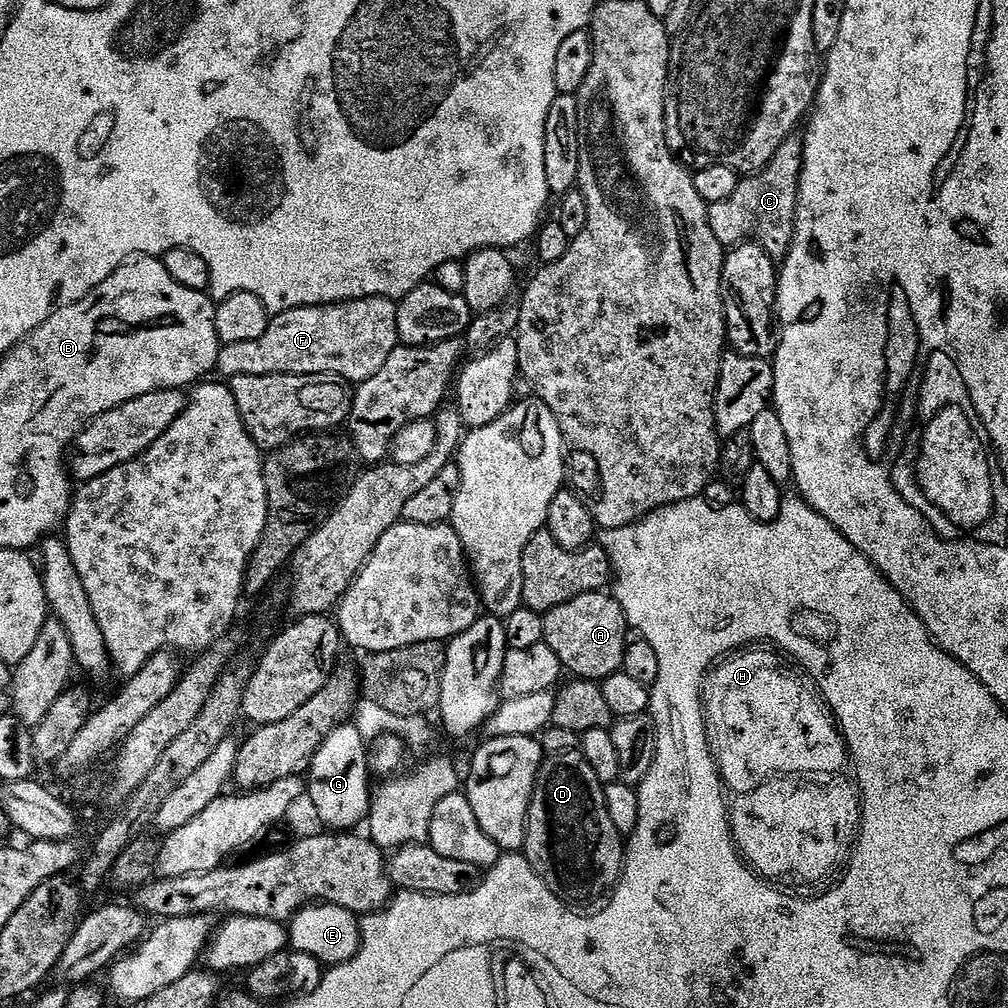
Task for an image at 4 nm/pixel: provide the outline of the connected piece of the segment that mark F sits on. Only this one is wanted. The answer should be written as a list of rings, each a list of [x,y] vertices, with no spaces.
[[[381,296],[368,300],[347,300],[344,304],[322,304],[317,308],[295,308],[289,312],[273,315],[268,321],[268,329],[256,341],[225,344],[220,349],[216,366],[224,378],[234,376],[319,376],[339,378],[341,381],[353,380],[358,386],[364,380],[374,378],[386,358],[398,347],[397,301]]]

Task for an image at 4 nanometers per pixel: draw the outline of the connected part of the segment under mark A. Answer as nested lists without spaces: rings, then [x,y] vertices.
[[[593,590],[561,604],[543,615],[544,639],[560,660],[561,667],[586,682],[602,682],[621,671],[625,642],[630,634],[625,612],[613,595]]]

